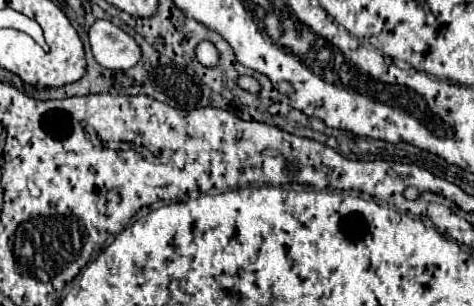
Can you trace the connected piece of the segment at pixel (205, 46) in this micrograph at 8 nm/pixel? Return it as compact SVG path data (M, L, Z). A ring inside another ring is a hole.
M210 41L199 43L195 49L195 55L197 61L200 61L200 64L204 65L204 67L216 67L218 59L220 59L216 45L210 43Z

